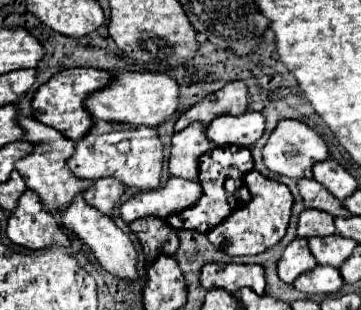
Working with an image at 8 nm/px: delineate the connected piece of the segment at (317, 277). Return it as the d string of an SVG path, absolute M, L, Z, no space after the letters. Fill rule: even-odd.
M315 266L293 282L293 286L305 294L335 294L343 284L343 276L333 266Z

